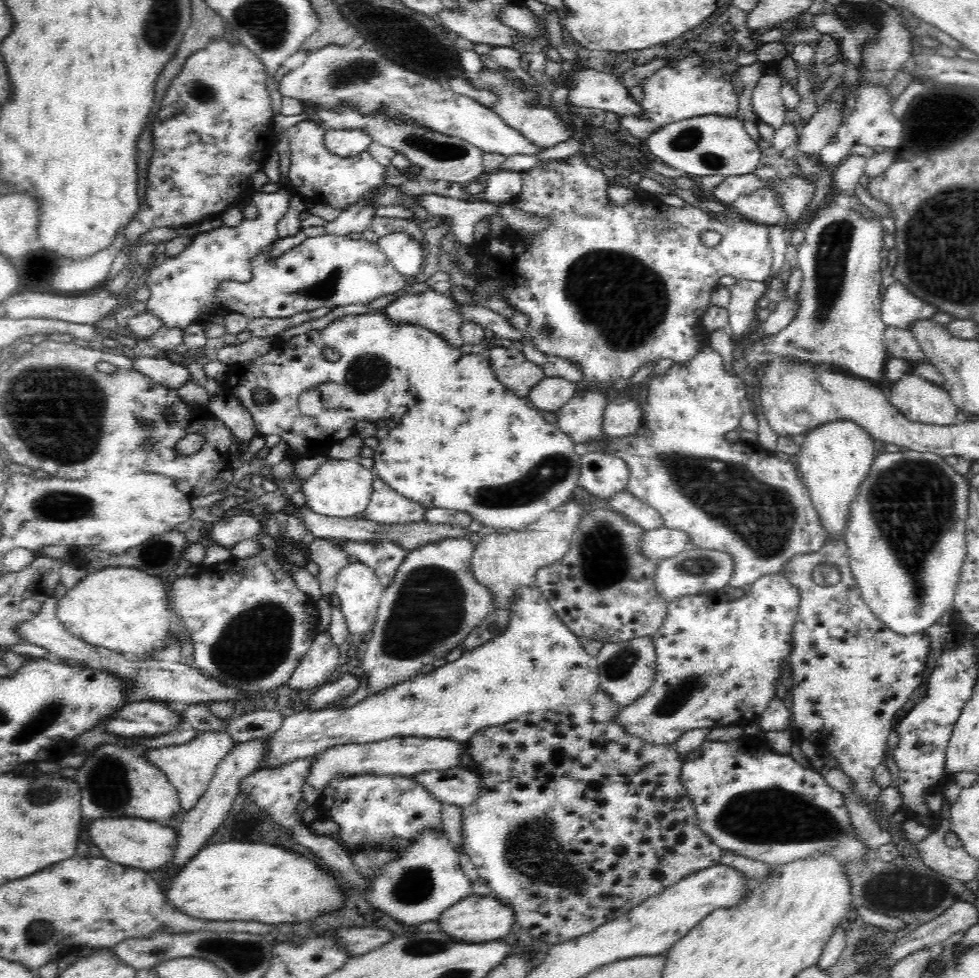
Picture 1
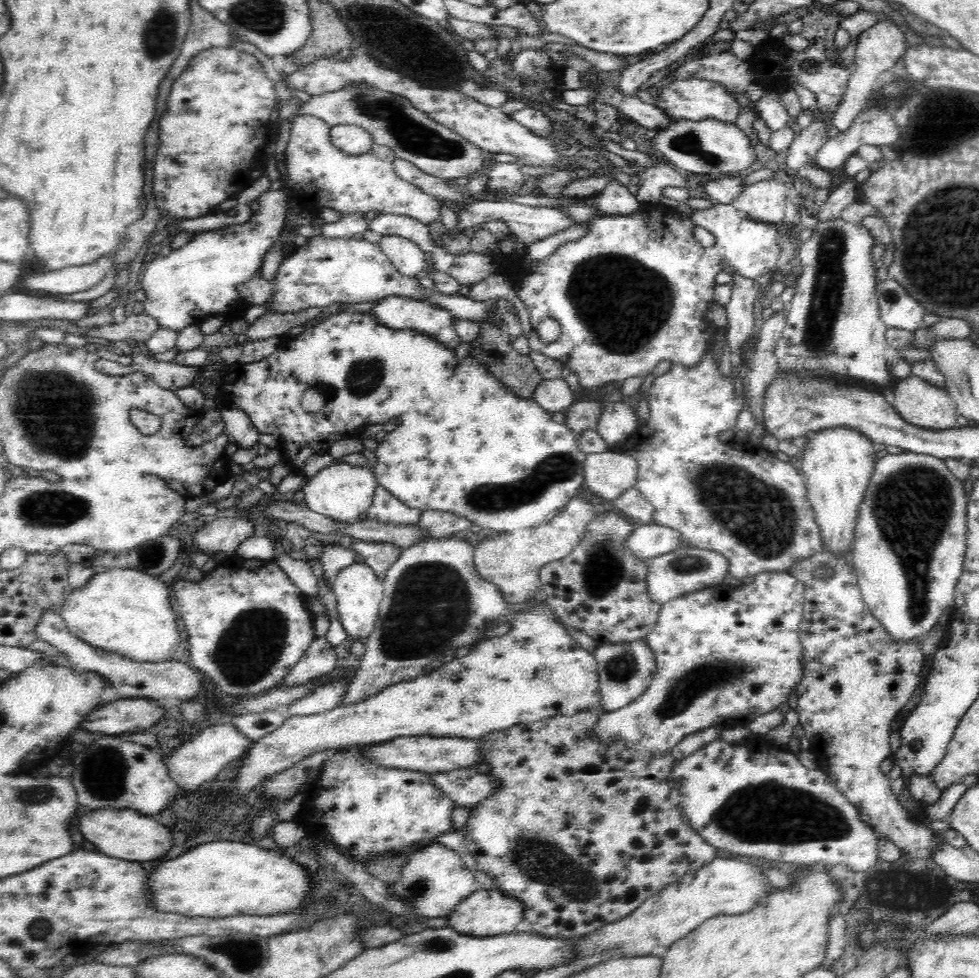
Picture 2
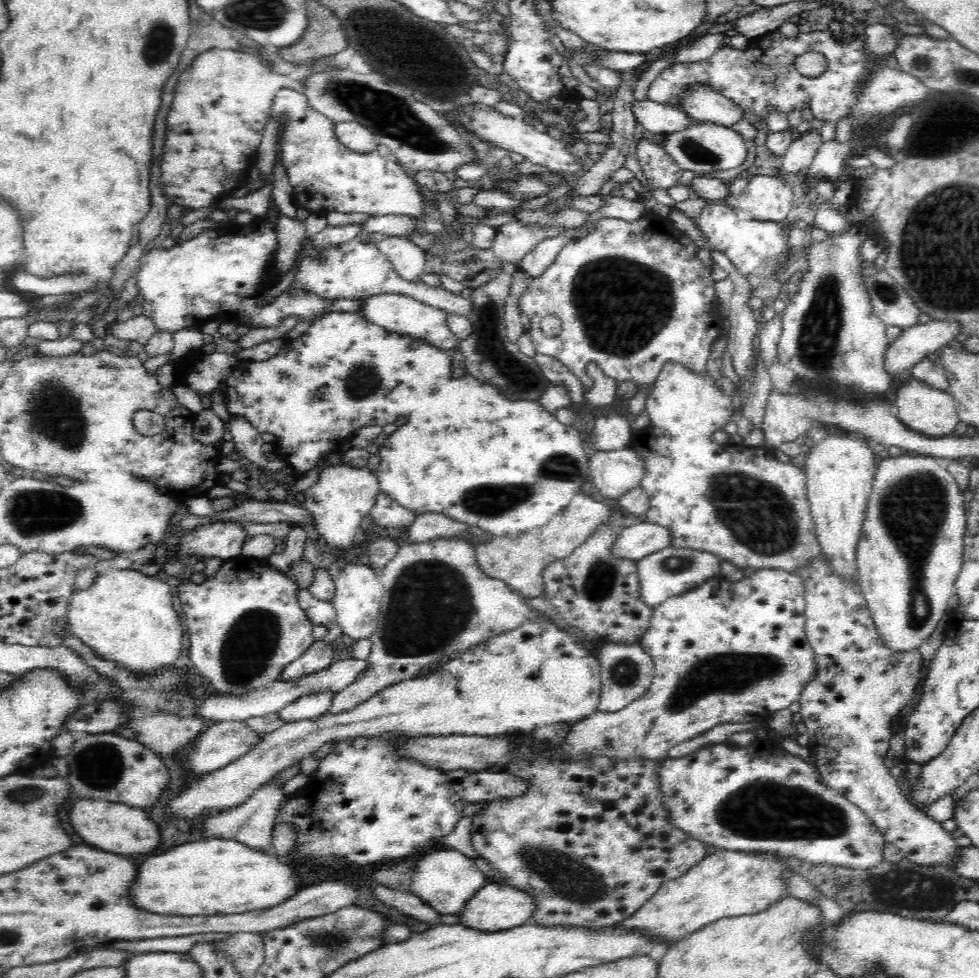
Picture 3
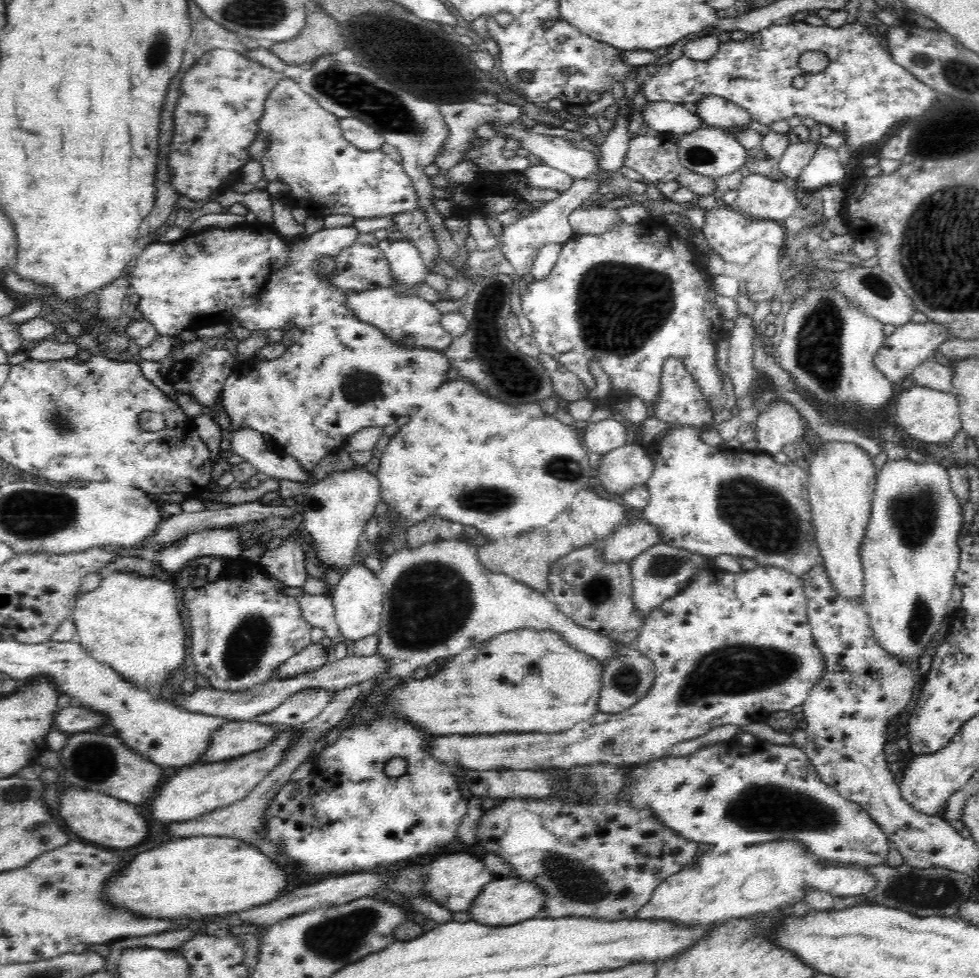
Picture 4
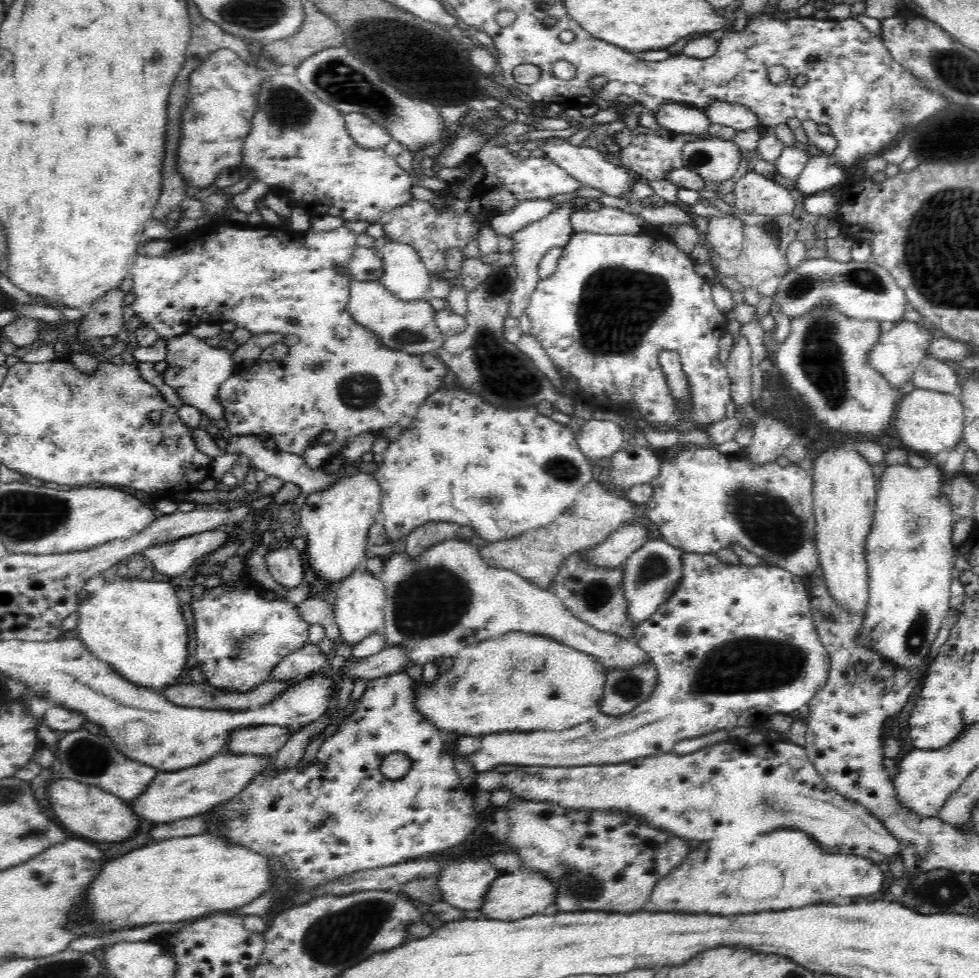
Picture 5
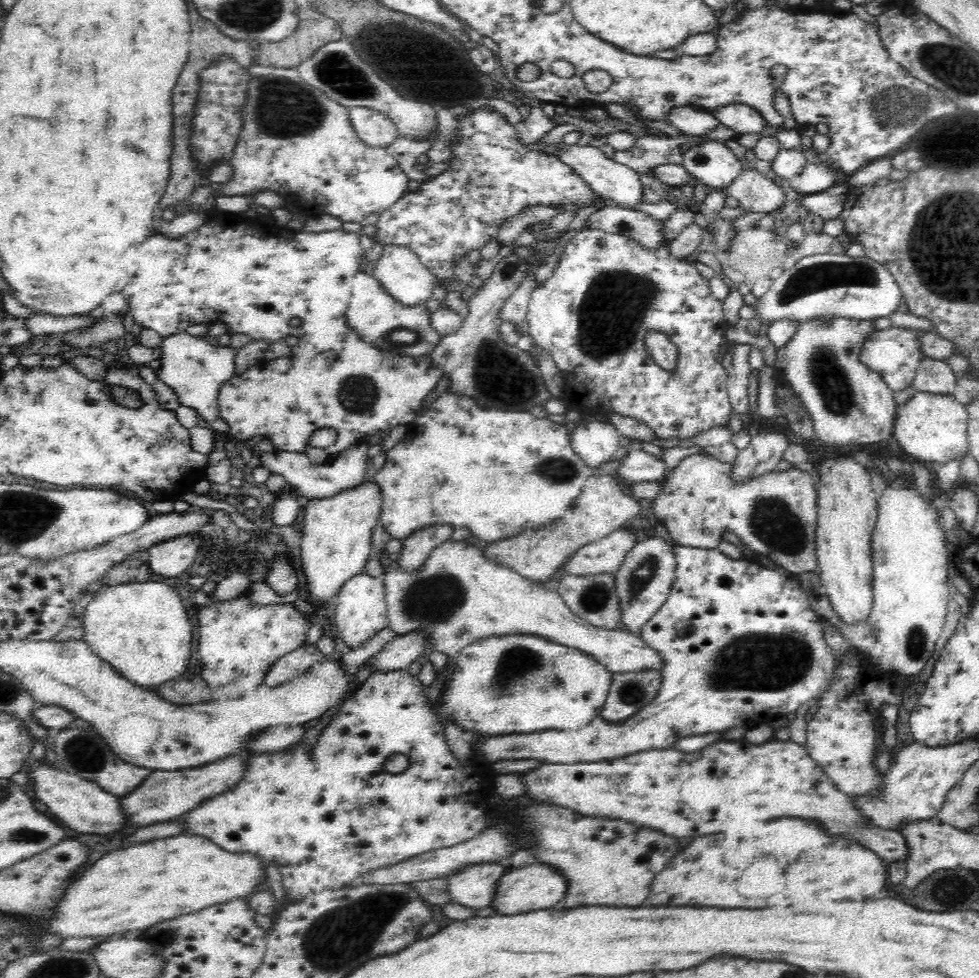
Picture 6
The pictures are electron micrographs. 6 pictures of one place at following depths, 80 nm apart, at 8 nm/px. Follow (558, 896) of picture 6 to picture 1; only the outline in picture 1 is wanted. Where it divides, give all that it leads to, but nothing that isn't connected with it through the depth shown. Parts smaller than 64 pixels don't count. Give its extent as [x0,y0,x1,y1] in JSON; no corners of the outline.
[438,894,516,944]

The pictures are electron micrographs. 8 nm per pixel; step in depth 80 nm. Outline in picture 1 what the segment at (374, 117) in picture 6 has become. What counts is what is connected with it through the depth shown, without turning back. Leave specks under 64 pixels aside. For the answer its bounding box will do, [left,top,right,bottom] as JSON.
[324,129,373,157]

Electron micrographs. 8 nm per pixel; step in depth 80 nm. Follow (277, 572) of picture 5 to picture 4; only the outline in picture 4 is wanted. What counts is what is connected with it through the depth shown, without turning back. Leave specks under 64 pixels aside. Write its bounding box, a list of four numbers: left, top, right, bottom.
[260,534,309,586]

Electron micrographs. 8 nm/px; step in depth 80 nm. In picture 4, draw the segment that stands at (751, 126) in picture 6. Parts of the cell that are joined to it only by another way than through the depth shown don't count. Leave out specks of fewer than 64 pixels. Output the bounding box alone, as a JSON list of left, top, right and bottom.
[692,96,753,126]

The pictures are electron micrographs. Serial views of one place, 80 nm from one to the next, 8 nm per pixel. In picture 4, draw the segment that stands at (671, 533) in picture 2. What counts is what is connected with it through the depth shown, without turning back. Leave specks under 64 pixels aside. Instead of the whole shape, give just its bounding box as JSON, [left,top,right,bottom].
[602,522,662,562]

